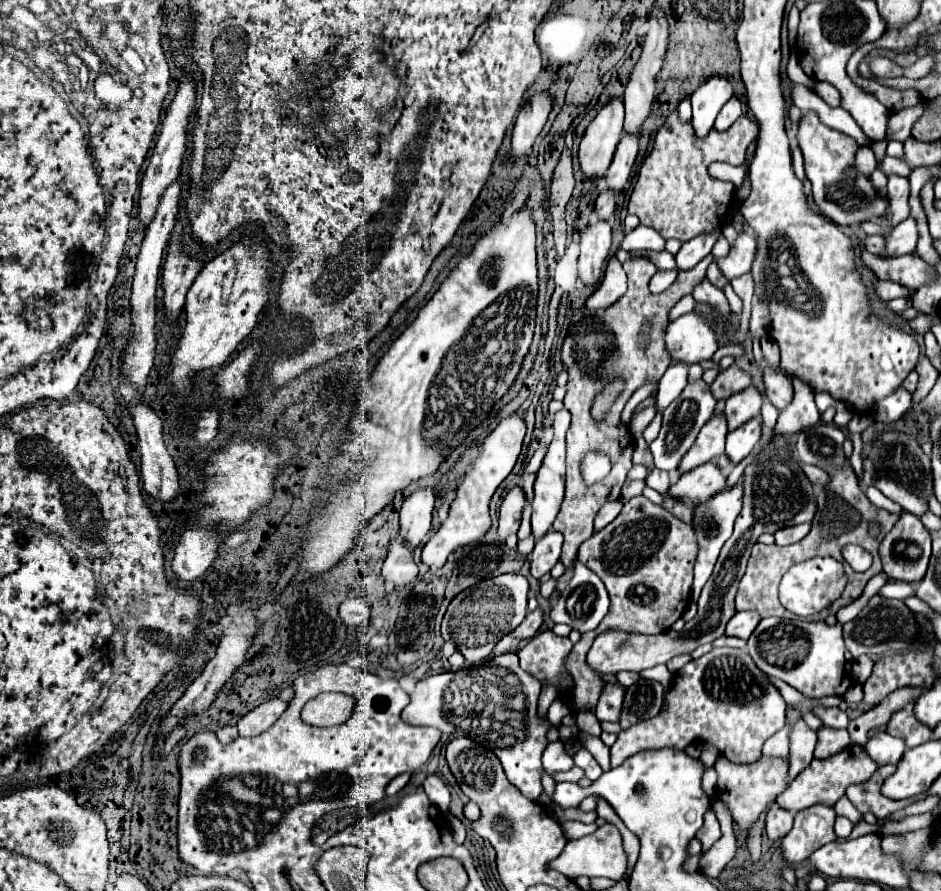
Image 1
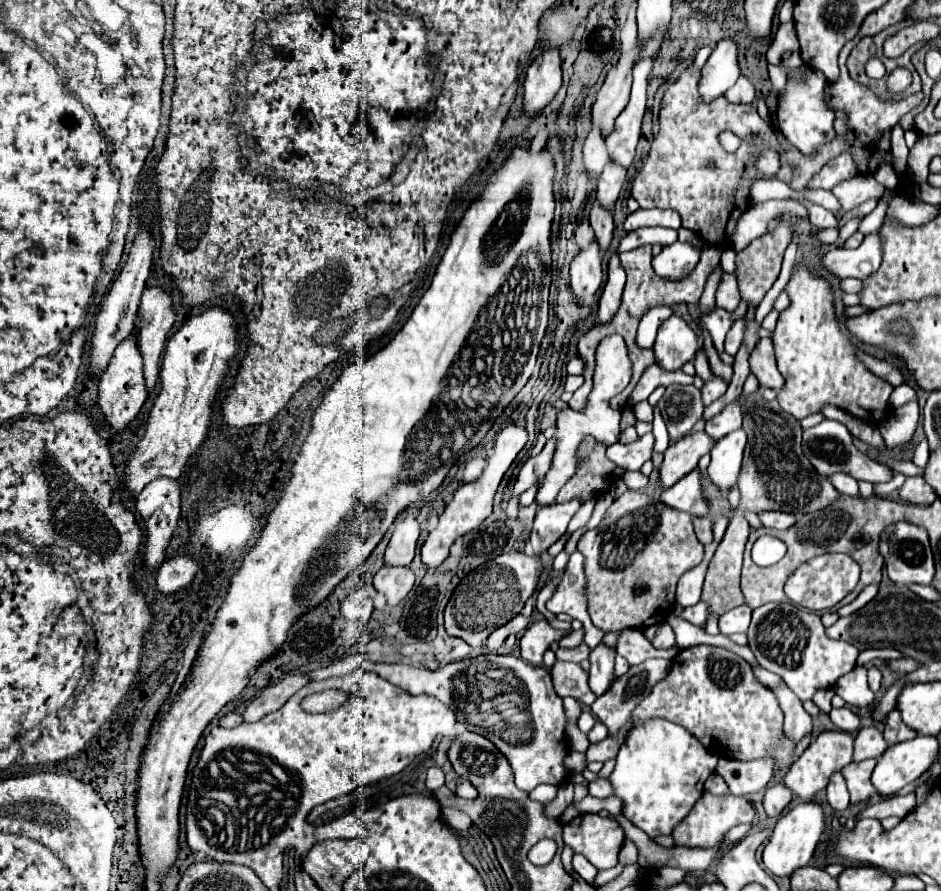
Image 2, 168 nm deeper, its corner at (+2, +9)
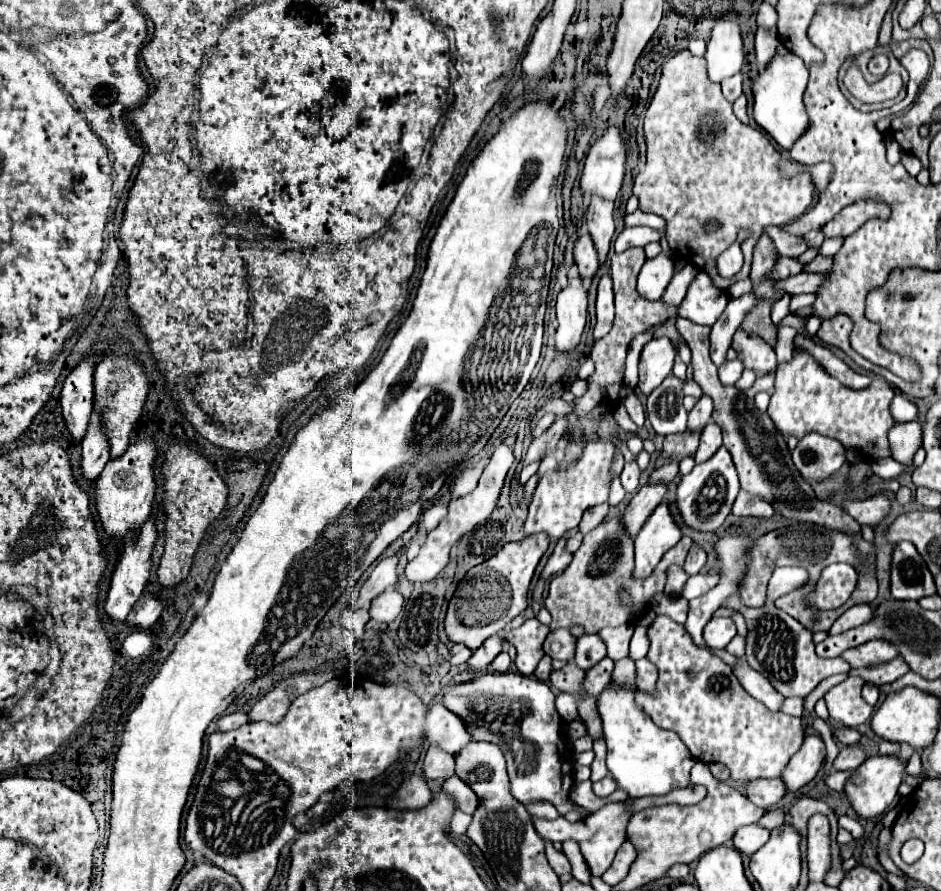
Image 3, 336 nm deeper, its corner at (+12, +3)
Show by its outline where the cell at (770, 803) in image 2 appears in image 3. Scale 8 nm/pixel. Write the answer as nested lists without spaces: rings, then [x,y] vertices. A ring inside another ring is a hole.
[[[782,777],[776,779],[752,779],[746,783],[746,795],[748,799],[758,805],[764,807],[766,811],[770,807],[774,807],[786,793],[786,785],[782,781]]]

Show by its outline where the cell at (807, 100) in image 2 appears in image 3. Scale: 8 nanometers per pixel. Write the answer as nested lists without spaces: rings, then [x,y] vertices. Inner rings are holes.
[[[776,53],[752,85],[754,121],[784,149],[790,149],[792,143],[804,133],[808,125],[808,115],[802,103],[806,83],[808,83],[808,67],[804,65],[804,61],[794,53],[786,55]]]

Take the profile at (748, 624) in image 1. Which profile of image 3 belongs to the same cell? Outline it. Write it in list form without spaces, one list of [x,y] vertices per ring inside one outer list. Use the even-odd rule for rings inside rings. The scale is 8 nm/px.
[[[712,617],[704,627],[704,641],[712,649],[726,649],[736,635],[736,625],[730,617]]]

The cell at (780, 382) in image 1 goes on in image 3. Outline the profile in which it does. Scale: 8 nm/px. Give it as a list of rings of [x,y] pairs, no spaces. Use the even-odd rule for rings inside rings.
[[[738,327],[732,337],[732,347],[738,351],[738,359],[742,359],[748,369],[756,371],[758,377],[776,369],[774,349],[756,333],[748,333],[746,329]]]

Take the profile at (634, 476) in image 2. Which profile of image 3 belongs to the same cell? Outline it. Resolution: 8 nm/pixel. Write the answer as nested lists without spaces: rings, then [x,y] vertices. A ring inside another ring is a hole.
[[[636,461],[626,463],[626,465],[624,465],[624,471],[622,471],[622,475],[620,475],[620,479],[622,479],[622,485],[624,485],[624,489],[626,489],[628,493],[636,491],[636,487],[638,487],[638,477],[640,477],[638,463],[636,463]]]

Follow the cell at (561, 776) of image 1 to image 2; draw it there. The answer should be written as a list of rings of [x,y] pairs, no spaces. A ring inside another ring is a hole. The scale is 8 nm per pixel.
[[[694,645],[682,649],[672,659],[672,667],[666,679],[654,685],[650,697],[646,697],[646,701],[642,701],[632,711],[628,723],[616,735],[608,735],[604,741],[592,743],[588,747],[586,765],[592,761],[604,763],[608,759],[616,759],[620,745],[626,741],[626,735],[638,723],[656,717],[682,725],[716,755],[738,761],[772,755],[776,759],[776,769],[788,769],[792,765],[794,743],[786,739],[782,731],[784,715],[774,693],[754,677],[750,663],[724,647]]]

